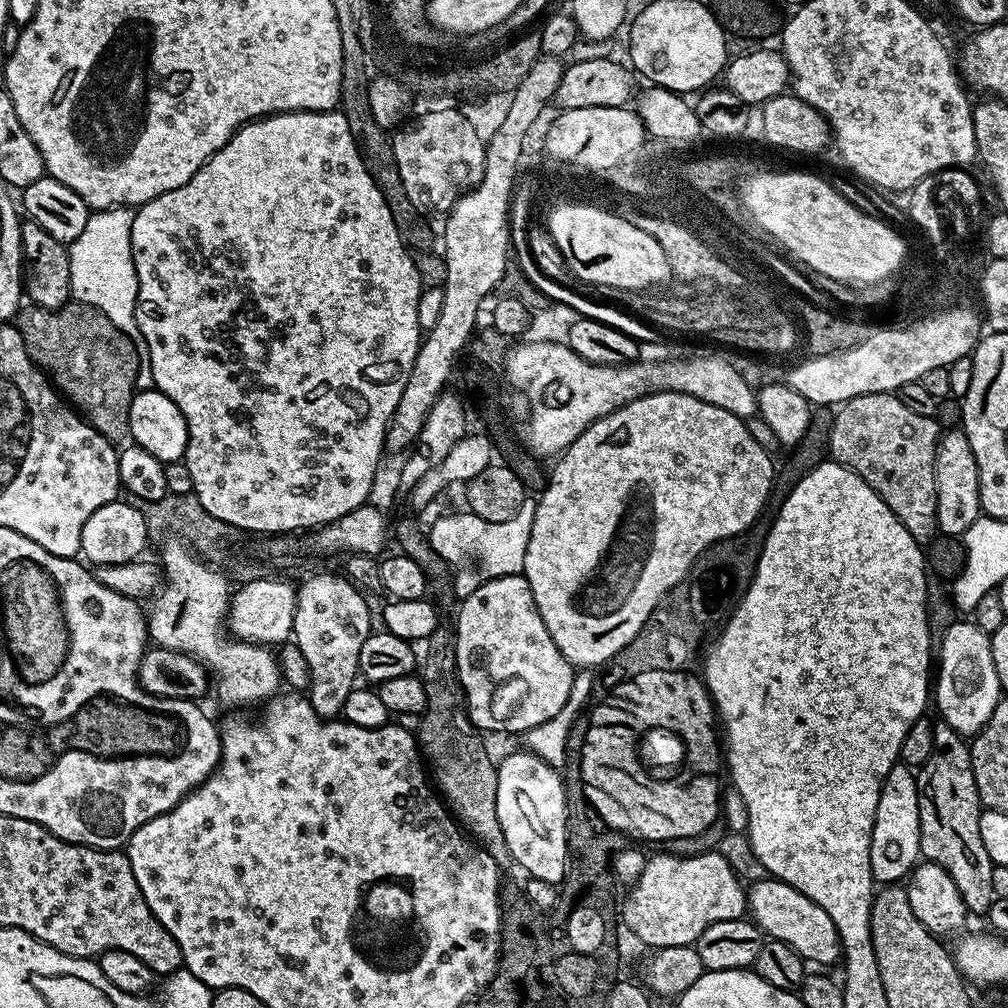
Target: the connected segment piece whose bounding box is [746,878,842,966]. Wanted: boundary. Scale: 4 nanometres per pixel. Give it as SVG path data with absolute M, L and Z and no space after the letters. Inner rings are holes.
M775 878L755 881L747 889L746 908L765 937L786 942L809 965L824 966L820 964L832 964L835 960L837 963L841 959L840 935L830 914L789 884Z

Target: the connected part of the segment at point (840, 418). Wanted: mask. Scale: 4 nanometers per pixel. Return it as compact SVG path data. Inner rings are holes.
M890 392L878 394L862 394L853 400L847 400L839 405L832 422L830 434L830 456L835 463L846 466L850 471L856 472L868 483L890 506L890 510L910 530L917 544L927 546L936 539L936 507L938 494L936 493L936 445L940 443L942 428L936 425L937 421L930 416L914 414L909 410L899 395Z

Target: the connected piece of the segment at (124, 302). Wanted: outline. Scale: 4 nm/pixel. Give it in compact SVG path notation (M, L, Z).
M131 207L106 208L89 215L86 230L67 245L70 258L70 286L72 296L81 304L97 308L118 330L127 336L139 337L136 325L136 295L138 278L132 257L132 227L135 211Z

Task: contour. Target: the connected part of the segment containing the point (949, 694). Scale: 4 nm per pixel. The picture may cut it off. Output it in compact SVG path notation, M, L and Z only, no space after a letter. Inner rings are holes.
M974 622L968 624L952 624L944 636L944 645L938 648L938 664L940 660L940 677L934 680L934 708L940 711L939 719L949 724L952 729L965 738L971 738L982 732L988 725L988 719L994 714L996 704L1002 699L1002 689L998 682L998 674L994 670L992 657L992 641L989 633L982 631Z

